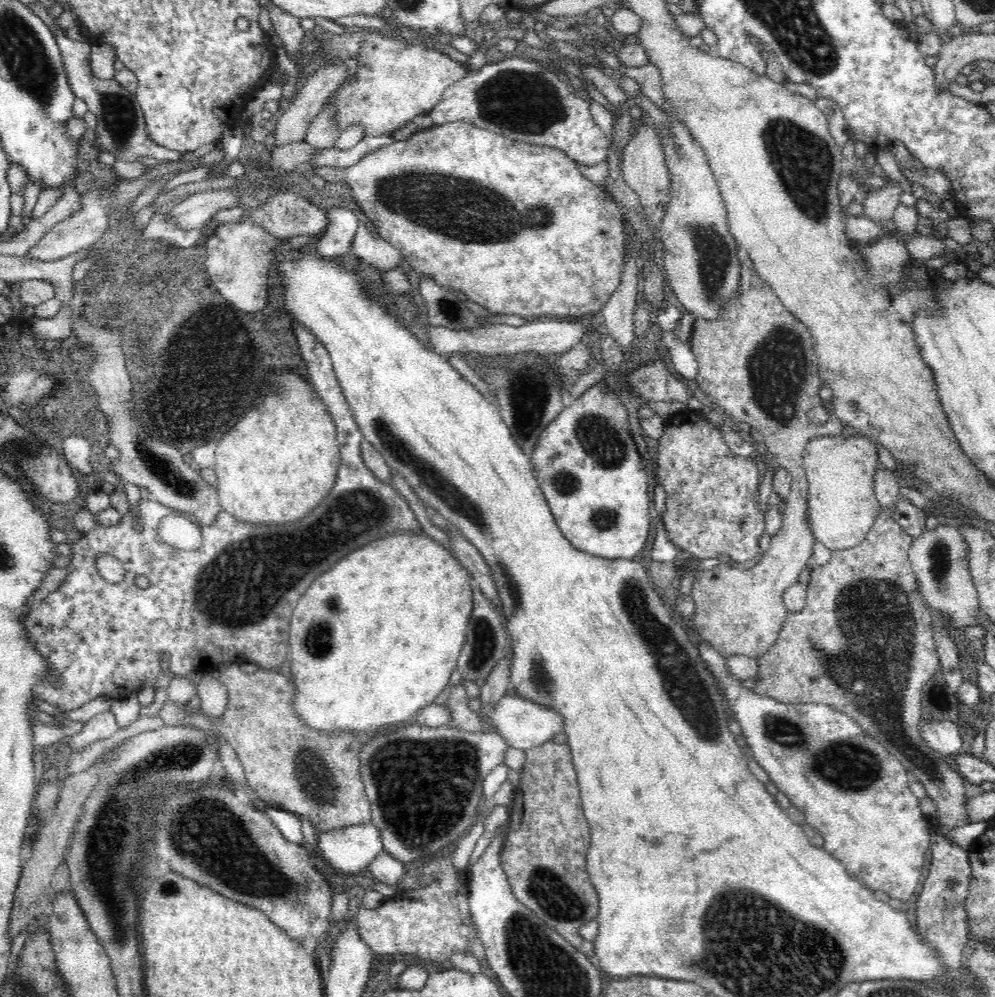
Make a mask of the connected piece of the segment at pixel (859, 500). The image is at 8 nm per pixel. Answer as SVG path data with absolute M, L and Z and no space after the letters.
M850 431L847 437L816 436L812 438L804 452L803 465L807 474L809 494L807 496L807 524L817 542L830 550L840 550L858 546L868 530L872 528L876 516L884 510L875 496L874 474L876 474L877 444L867 436Z

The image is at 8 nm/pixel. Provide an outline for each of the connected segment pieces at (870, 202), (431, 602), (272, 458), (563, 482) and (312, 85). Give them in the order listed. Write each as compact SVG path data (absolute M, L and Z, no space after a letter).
M888 179L882 188L872 189L866 197L863 202L863 215L881 223L892 219L903 192L896 180Z
M394 532L390 536L378 538L376 542L360 548L358 552L352 552L352 556L346 556L346 560L340 560L340 564L330 568L328 574L316 578L312 582L312 588L308 588L308 592L304 592L302 598L298 600L290 620L288 645L295 686L293 707L301 722L324 732L350 730L355 735L354 730L360 732L372 730L373 734L388 731L402 725L403 722L408 722L428 704L432 704L434 698L448 686L450 674L456 669L462 646L466 642L467 629L473 611L473 590L469 583L471 580L471 574L458 562L452 551L422 532L420 534Z
M274 372L268 376L260 400L220 440L215 458L215 488L221 510L235 516L238 522L250 524L288 524L308 516L333 490L341 459L336 426L323 400L310 381L302 380L294 372Z
M600 382L590 387L542 430L530 459L557 527L574 548L600 558L632 560L646 546L650 530L648 474L618 395Z
M321 64L317 71L312 72L291 104L284 107L278 115L275 125L274 146L282 147L289 143L304 141L310 124L323 110L323 105L327 102L327 99L347 79L347 71L348 68L345 64Z

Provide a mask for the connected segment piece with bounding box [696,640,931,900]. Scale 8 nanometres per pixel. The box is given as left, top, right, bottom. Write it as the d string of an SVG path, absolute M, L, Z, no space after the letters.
M702 640L696 644L698 653L702 660L706 661L708 669L712 671L712 675L718 681L718 689L725 696L727 700L727 708L734 717L738 719L742 732L744 734L746 744L753 752L753 758L764 768L769 776L769 780L774 781L776 787L780 792L788 795L792 804L805 814L805 822L816 828L823 837L823 849L829 854L832 854L839 862L844 864L847 872L851 874L856 880L864 883L869 889L874 891L883 891L892 899L910 900L918 882L922 878L922 870L924 870L924 862L926 862L926 851L931 848L931 834L928 830L928 818L920 811L919 799L910 791L908 782L910 781L910 774L903 767L903 764L891 753L888 749L880 744L875 738L872 738L855 720L852 720L848 715L834 710L826 704L814 703L784 703L774 700L770 696L760 696L750 689L748 683L743 682L737 676L734 676L727 667L725 657L718 650L712 647L707 641Z

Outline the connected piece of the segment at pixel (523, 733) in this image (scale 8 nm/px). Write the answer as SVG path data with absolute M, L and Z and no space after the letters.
M509 693L504 696L496 706L494 710L487 714L487 712L481 712L481 702L479 698L469 699L468 706L471 710L476 712L478 716L484 715L486 722L489 722L496 729L496 733L500 733L504 737L507 745L514 748L520 748L522 750L528 750L530 748L536 748L541 744L550 742L556 734L560 734L564 730L564 717L556 711L556 709L550 709L536 703L536 701L528 700L520 695Z

